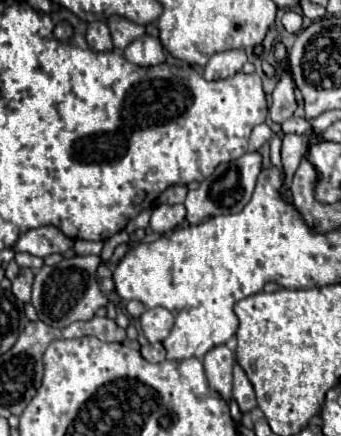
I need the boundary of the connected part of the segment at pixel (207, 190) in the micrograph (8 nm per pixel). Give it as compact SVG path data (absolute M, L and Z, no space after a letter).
M258 151L244 153L240 159L234 159L228 163L220 163L220 167L216 167L216 171L208 179L204 179L198 189L188 191L188 197L184 201L186 211L188 211L186 221L196 225L196 217L204 219L204 217L214 217L214 215L238 213L250 201L260 169L262 169L262 155Z

